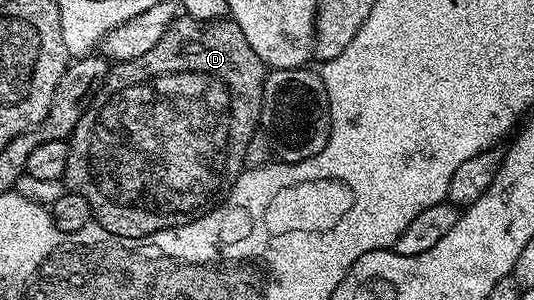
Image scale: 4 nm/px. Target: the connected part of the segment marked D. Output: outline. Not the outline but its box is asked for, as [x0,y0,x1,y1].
[63,18,265,237]

